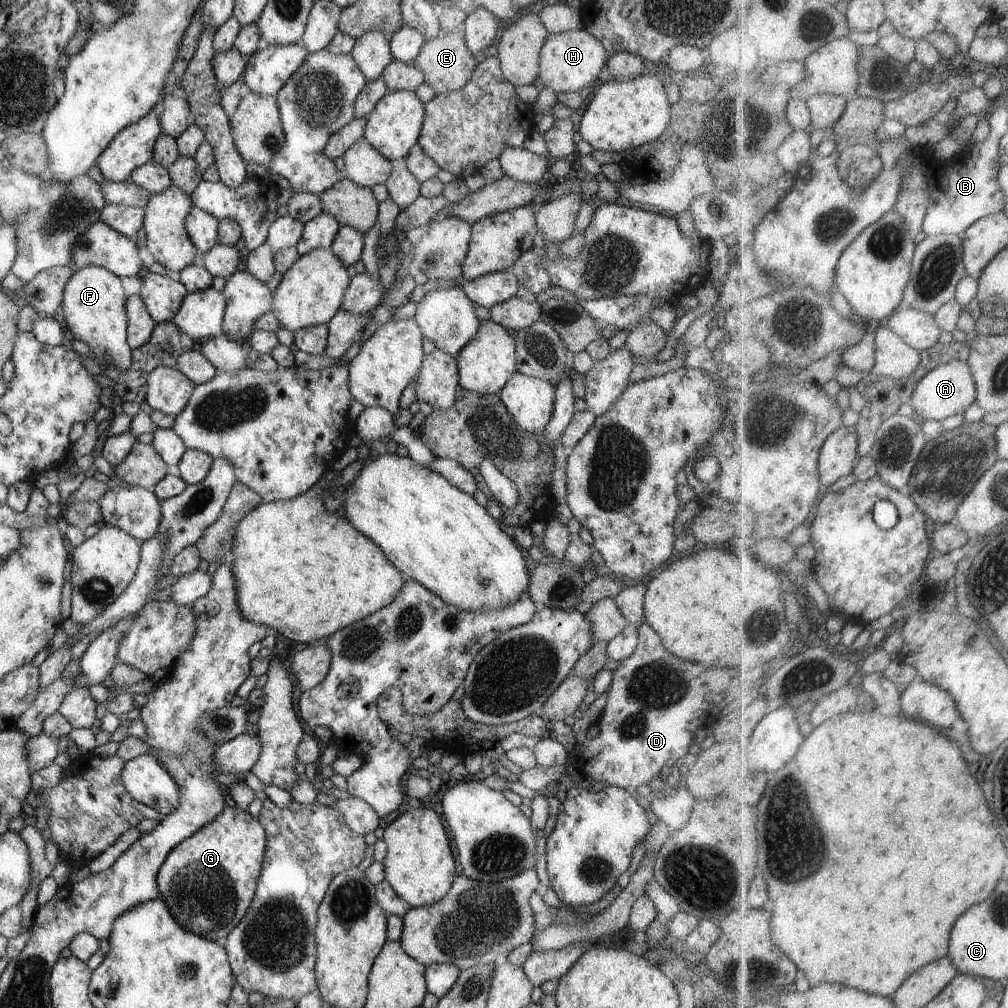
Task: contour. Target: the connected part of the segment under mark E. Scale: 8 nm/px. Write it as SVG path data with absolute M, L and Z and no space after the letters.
M459 29L426 41L418 57L412 64L418 70L422 70L422 74L425 76L425 82L434 89L437 95L464 88L470 82L472 72L476 70L478 62L466 47L465 37L461 29Z

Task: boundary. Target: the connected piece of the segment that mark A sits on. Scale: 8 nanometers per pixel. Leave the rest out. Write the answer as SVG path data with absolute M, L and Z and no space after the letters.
M954 360L930 372L920 382L914 400L910 403L916 410L916 417L922 421L933 419L944 421L966 413L978 401L979 389L974 370L966 360Z

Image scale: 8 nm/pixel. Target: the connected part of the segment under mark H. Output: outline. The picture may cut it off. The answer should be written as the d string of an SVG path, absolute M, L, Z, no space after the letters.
M584 29L549 34L540 52L539 77L545 88L550 88L556 94L580 90L596 80L605 66L607 56L604 46Z

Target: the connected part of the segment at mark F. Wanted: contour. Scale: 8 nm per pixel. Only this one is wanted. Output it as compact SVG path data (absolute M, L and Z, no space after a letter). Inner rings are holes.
M86 266L72 274L62 300L62 316L74 340L84 342L94 354L94 360L104 371L108 364L126 371L131 366L132 349L127 342L127 317L122 280L100 266Z

